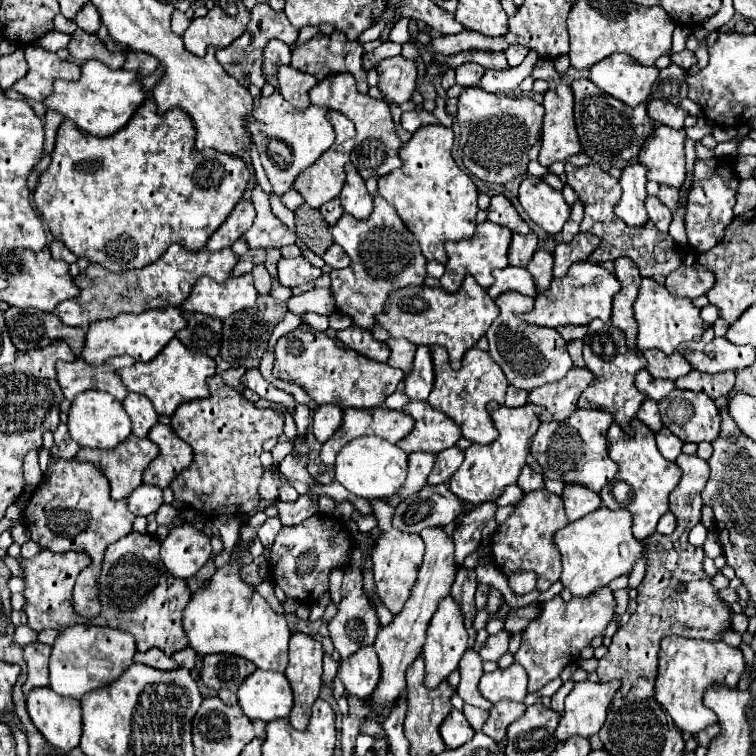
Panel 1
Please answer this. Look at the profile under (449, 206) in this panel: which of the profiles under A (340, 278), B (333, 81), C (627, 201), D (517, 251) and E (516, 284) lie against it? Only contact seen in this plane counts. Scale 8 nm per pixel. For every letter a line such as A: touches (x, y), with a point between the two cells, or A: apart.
A: touches (405, 225)
B: touches (395, 168)
C: apart
D: apart
E: apart

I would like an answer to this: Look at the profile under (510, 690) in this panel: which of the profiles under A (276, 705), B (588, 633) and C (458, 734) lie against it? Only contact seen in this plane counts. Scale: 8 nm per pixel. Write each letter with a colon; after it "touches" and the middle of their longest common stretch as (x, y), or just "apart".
A: apart
B: touches (525, 671)
C: apart

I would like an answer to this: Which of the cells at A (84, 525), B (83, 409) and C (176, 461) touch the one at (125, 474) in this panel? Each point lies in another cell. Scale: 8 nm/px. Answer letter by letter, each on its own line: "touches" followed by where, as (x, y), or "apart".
A: touches (104, 476)
B: touches (106, 449)
C: touches (153, 460)

